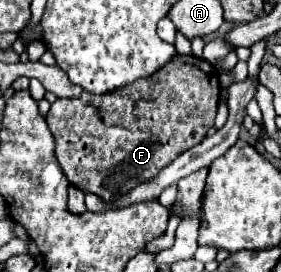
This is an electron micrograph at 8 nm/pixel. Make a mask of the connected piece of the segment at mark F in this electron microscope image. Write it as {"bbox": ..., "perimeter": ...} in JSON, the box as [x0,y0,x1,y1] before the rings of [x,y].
{"bbox":[48,54,220,202],"perimeter":[[[176,54],[166,66],[146,78],[106,92],[102,96],[84,92],[80,98],[58,98],[48,116],[48,128],[56,140],[56,158],[68,176],[70,184],[84,192],[98,194],[106,202],[124,196],[132,186],[154,178],[164,166],[168,166],[178,154],[202,142],[210,128],[214,128],[216,108],[220,100],[218,72],[212,64],[196,56]]]}

